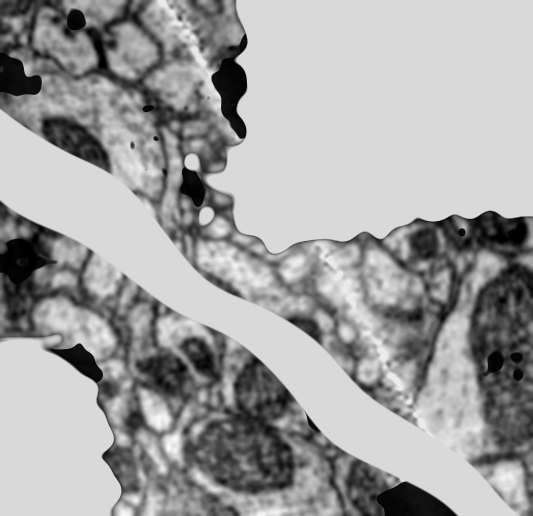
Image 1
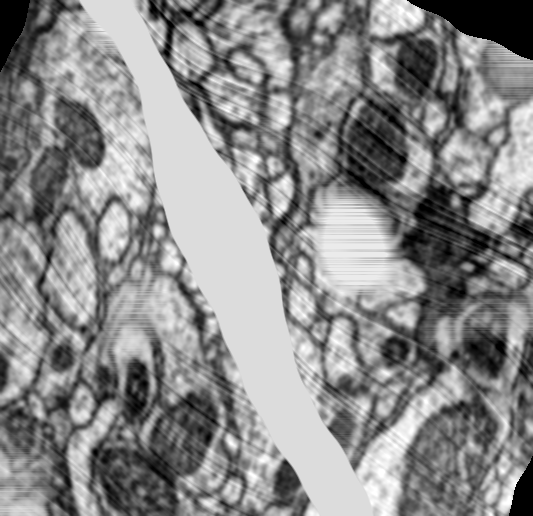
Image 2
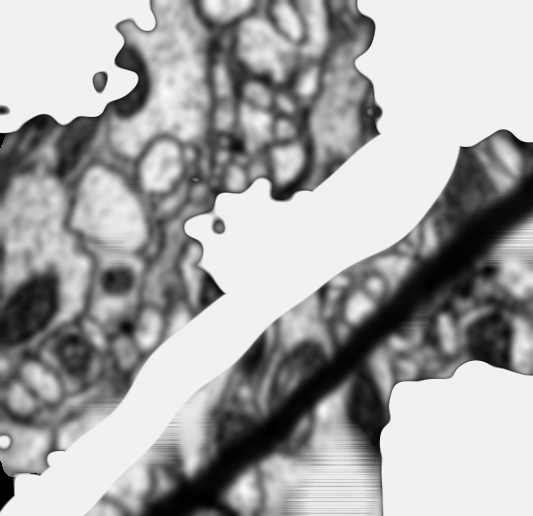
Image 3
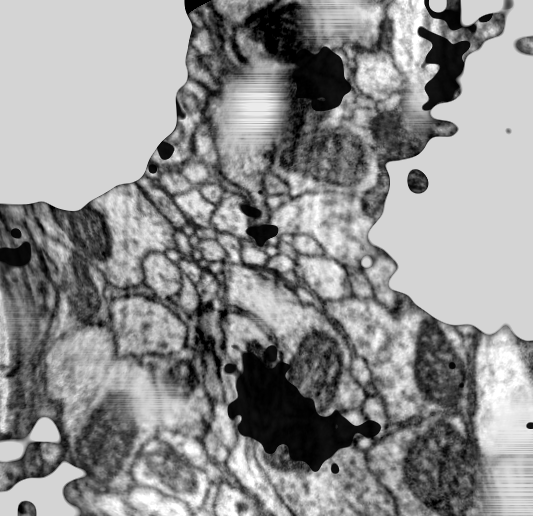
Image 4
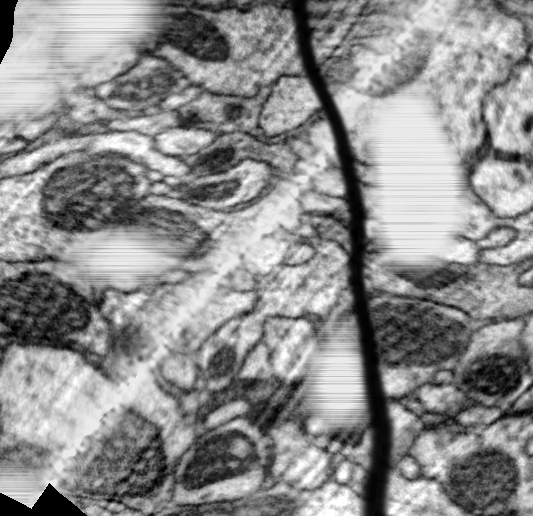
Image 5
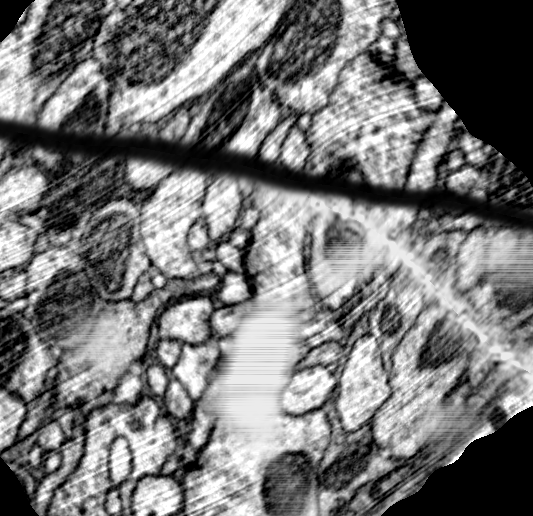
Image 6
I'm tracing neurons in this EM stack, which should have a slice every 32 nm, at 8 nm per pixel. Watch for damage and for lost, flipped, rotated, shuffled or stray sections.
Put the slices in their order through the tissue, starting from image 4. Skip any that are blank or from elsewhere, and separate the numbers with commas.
4, 6, 3, 2, 5, 1

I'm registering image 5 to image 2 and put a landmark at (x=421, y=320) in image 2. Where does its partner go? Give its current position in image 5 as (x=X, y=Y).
(x=247, y=381)

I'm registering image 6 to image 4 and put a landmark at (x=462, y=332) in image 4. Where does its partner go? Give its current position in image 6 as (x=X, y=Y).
(x=188, y=123)

